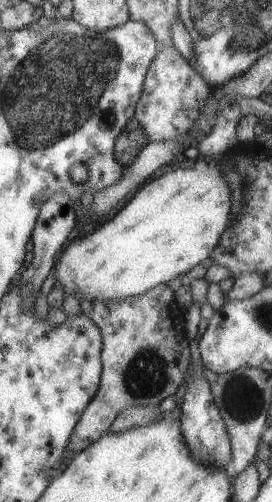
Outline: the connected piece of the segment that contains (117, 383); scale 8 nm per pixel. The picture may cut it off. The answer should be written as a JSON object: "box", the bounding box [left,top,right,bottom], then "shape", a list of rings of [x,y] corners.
{"box":[63,284,192,462],"shape":[[[164,284],[122,301],[81,300],[83,314],[90,317],[105,336],[104,372],[97,395],[70,437],[63,462],[66,457],[80,455],[91,444],[97,443],[110,432],[118,415],[128,407],[155,407],[178,392],[180,384],[186,380],[192,352],[190,340],[186,338],[183,310],[177,308],[174,296],[176,292]]]}

